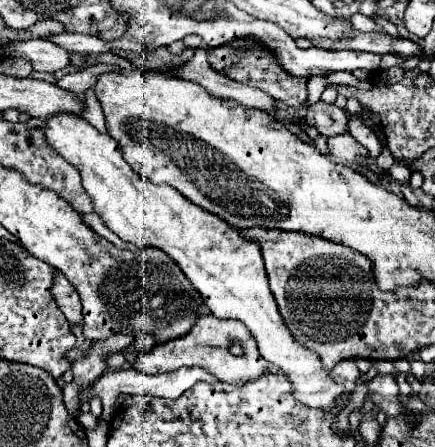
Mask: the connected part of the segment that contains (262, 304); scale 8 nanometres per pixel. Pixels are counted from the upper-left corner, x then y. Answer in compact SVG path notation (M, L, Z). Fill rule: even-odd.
M58 114L56 118L46 120L46 138L52 148L56 148L68 162L72 162L80 170L84 190L92 198L96 214L100 214L100 218L104 220L104 224L112 232L116 232L124 242L130 242L138 248L156 246L156 248L164 250L166 254L170 254L170 258L176 260L176 264L182 268L182 272L188 276L188 280L196 286L196 290L200 292L200 296L204 298L206 306L210 308L210 312L214 316L236 318L248 326L248 330L256 336L260 354L268 362L280 366L290 376L292 392L304 406L336 410L334 400L338 396L342 396L344 390L340 386L334 386L334 382L328 376L328 370L320 364L318 354L300 346L292 338L288 328L284 326L284 320L278 312L278 306L276 306L274 296L268 286L268 274L264 268L264 258L262 258L258 242L246 238L244 230L228 226L228 222L224 222L224 218L220 218L208 210L202 210L200 206L194 206L192 202L188 202L188 198L184 198L172 186L152 184L148 178L142 178L140 174L136 174L132 170L132 166L124 160L120 144L114 138L110 138L108 134L100 134L84 118L76 118L74 114Z

